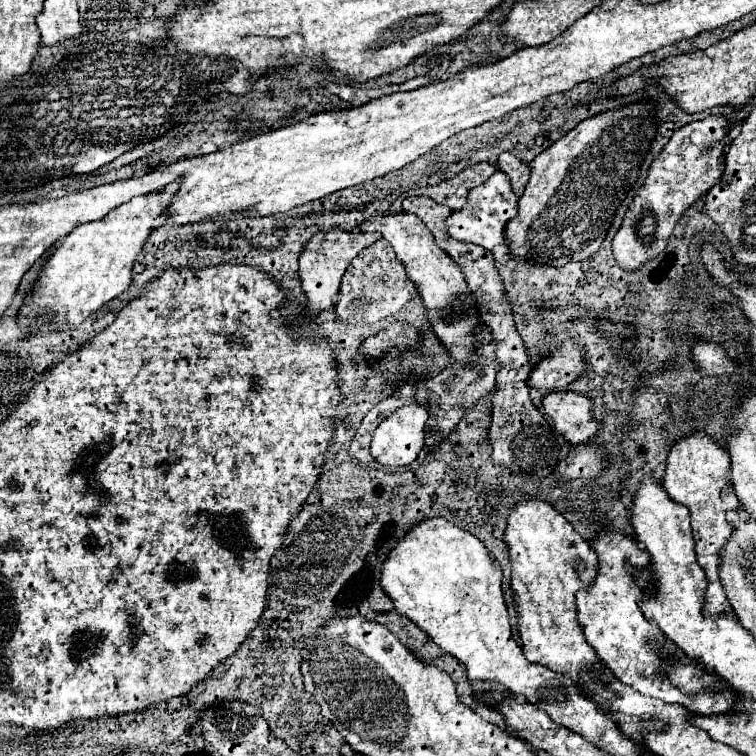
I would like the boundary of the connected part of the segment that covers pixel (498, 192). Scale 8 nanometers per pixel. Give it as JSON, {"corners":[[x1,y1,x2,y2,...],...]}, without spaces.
{"corners":[[496,171,488,181,470,191,464,209,454,211,446,219,446,231,450,237,456,237,458,241,468,241,484,249,494,249,496,245,504,243,504,225,516,215,516,201,518,197,512,193,510,177,506,177,506,173,502,171]]}

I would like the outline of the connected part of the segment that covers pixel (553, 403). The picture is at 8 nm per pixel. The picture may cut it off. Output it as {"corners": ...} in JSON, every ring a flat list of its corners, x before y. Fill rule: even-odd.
{"corners":[[572,391,544,395,538,409,552,419,556,431,560,431,570,445,586,443,604,427,602,423,594,421,594,401]]}

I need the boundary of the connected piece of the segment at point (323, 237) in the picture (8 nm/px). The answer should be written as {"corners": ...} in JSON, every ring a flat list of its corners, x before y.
{"corners":[[330,229,330,231,318,231,306,243,298,259,298,277,302,283,302,291,306,295,306,305,302,313,298,313,294,321,296,325,312,325,322,311,330,309,336,303,336,295,338,295,340,281,342,281,346,267,362,249,366,249,366,245,372,245,378,239,382,239,380,233,362,233,360,229,354,229,354,231]]}

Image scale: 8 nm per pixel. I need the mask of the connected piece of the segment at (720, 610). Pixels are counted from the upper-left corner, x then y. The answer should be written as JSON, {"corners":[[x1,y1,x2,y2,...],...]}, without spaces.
{"corners":[[702,433,688,435,670,449,662,487,672,497,672,501,688,507,692,515,692,533,694,533,698,563,702,565,708,577,708,591,702,607,704,617,716,617,716,615,734,617,734,609,726,597,724,585,718,575,718,569,722,565,720,559,722,551,730,541,730,535,734,533,734,525,726,521,726,513,730,509,738,509,740,505,730,481,730,453]]}

